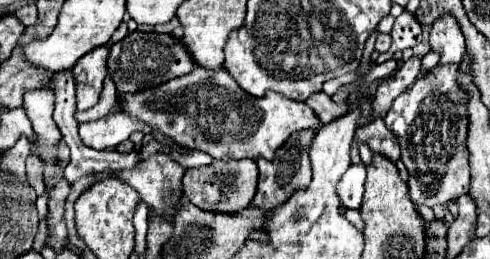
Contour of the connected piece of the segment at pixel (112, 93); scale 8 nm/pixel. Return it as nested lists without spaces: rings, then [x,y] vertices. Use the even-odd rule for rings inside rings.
[[[110,73],[106,76],[103,83],[103,90],[100,95],[100,99],[96,105],[91,109],[85,111],[76,111],[74,117],[77,122],[83,123],[88,121],[94,121],[103,118],[113,111],[113,107],[116,105],[116,87],[110,76]]]

